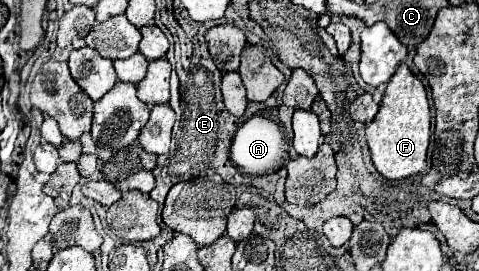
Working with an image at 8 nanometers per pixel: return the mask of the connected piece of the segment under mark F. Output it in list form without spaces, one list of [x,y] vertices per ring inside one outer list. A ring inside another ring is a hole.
[[[402,63],[388,81],[380,101],[380,111],[366,123],[366,143],[374,167],[386,179],[404,179],[426,169],[426,151],[430,143],[430,105],[422,81]]]

